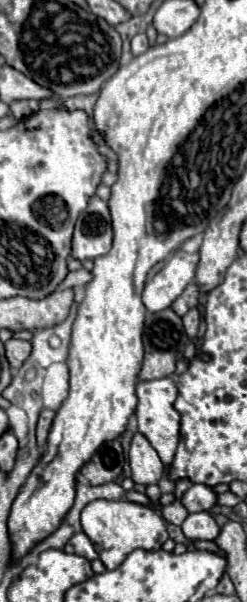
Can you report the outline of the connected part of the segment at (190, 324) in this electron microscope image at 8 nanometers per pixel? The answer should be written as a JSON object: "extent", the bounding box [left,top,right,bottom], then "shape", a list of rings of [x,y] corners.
{"extent":[182,308,200,338],"shape":[[[190,308],[190,312],[186,312],[186,314],[182,316],[182,320],[184,320],[186,334],[188,334],[190,338],[194,338],[194,336],[198,334],[198,326],[200,326],[200,312],[198,312],[198,308]]]}

